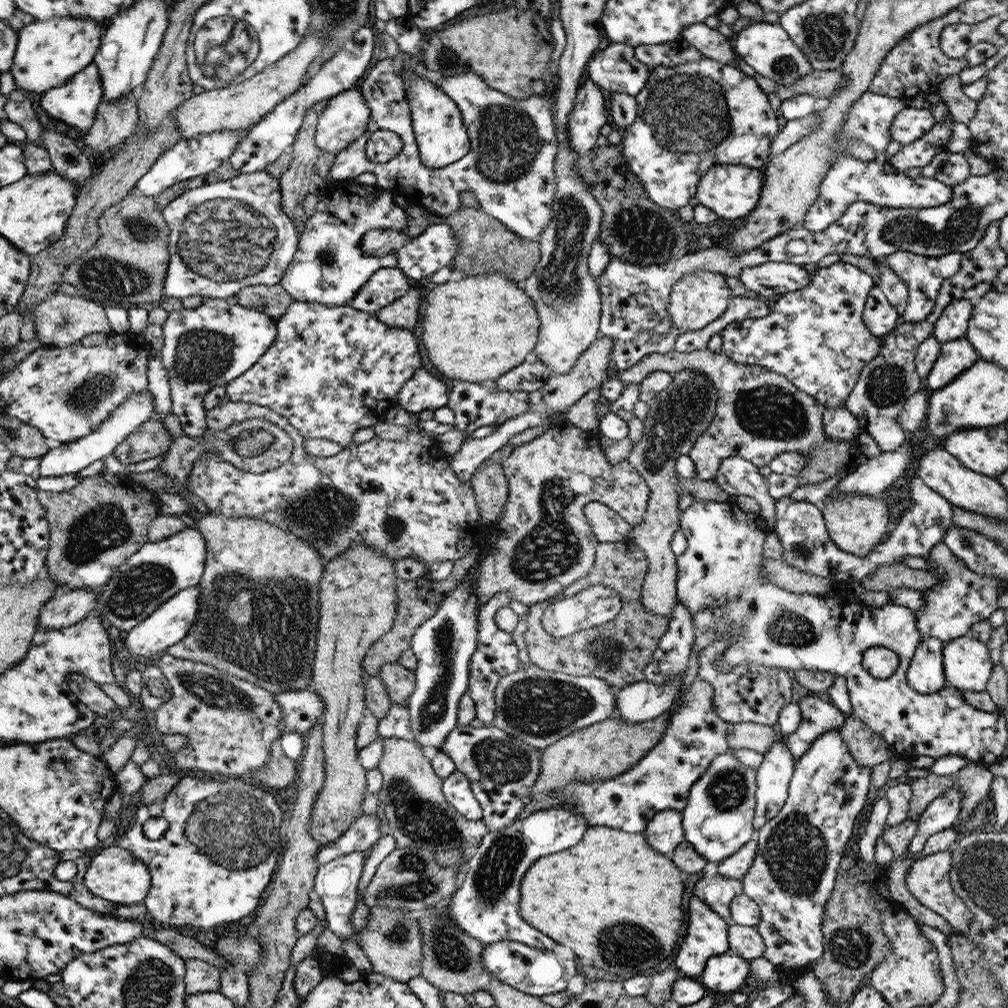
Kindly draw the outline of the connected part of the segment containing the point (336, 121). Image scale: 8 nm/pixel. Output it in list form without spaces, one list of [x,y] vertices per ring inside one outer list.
[[[361,81],[347,91],[330,98],[326,109],[318,116],[315,141],[320,153],[338,155],[356,141],[370,124],[372,112],[368,109],[368,103],[363,99],[363,94],[359,89],[360,85]]]

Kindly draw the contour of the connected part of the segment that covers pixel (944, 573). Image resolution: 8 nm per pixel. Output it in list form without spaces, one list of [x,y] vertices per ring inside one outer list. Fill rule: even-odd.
[[[943,542],[934,544],[925,558],[930,564],[928,571],[938,574],[939,581],[928,590],[920,590],[924,595],[924,604],[923,609],[916,611],[915,615],[921,636],[931,636],[942,642],[954,640],[969,634],[972,623],[988,620],[999,608],[998,597],[1006,580],[970,570]]]

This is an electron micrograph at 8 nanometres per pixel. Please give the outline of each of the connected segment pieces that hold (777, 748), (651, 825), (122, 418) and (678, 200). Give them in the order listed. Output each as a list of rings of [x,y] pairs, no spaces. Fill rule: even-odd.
[[[785,736],[769,746],[757,770],[753,820],[756,832],[780,812],[789,795],[796,759],[784,740]]]
[[[663,810],[657,812],[648,821],[643,834],[646,834],[648,844],[660,852],[673,852],[684,839],[684,829],[682,826],[683,816],[677,810]]]
[[[139,392],[139,394],[131,394],[123,405],[115,410],[106,421],[95,429],[92,434],[80,438],[74,442],[66,442],[65,444],[52,445],[49,452],[40,458],[39,477],[61,477],[64,474],[76,474],[87,469],[88,466],[105,460],[107,456],[112,455],[118,448],[119,444],[124,442],[128,435],[131,435],[143,422],[150,421],[154,418],[155,398],[151,392]]]
[[[707,57],[676,66],[655,66],[635,97],[638,114],[633,124],[621,130],[621,153],[643,182],[648,198],[674,212],[695,196],[700,179],[712,166],[730,163],[763,169],[770,158],[770,143],[783,125],[754,78],[734,65]],[[744,134],[758,136],[756,154],[748,154],[744,160],[728,158],[724,150],[734,136]]]

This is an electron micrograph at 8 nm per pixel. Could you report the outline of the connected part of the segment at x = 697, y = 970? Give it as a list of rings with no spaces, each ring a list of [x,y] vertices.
[[[693,895],[688,904],[688,928],[686,936],[682,938],[680,950],[676,954],[676,970],[681,976],[699,979],[702,972],[706,970],[708,958],[720,956],[722,953],[730,952],[728,943],[728,930],[730,923],[704,904],[696,895]]]

